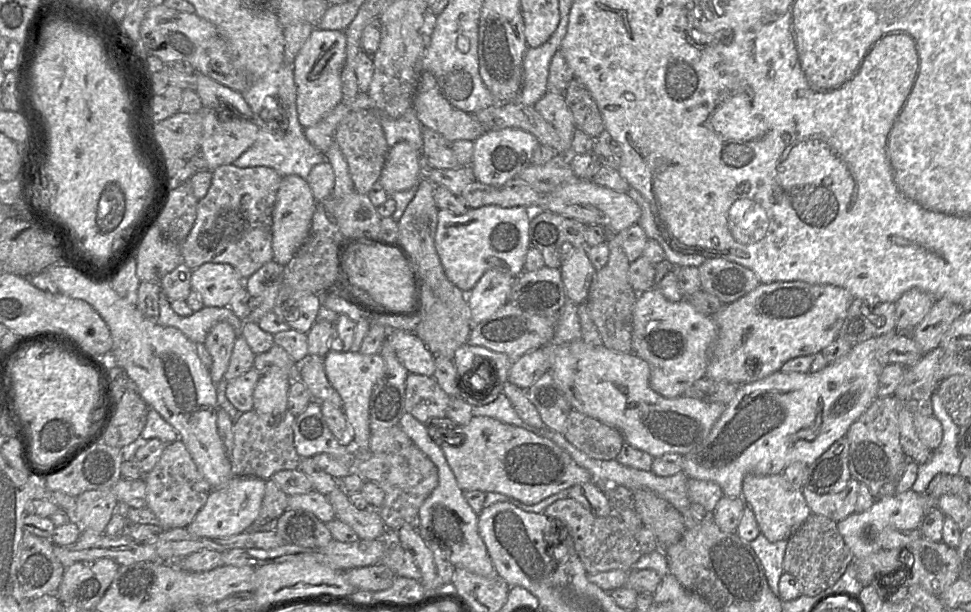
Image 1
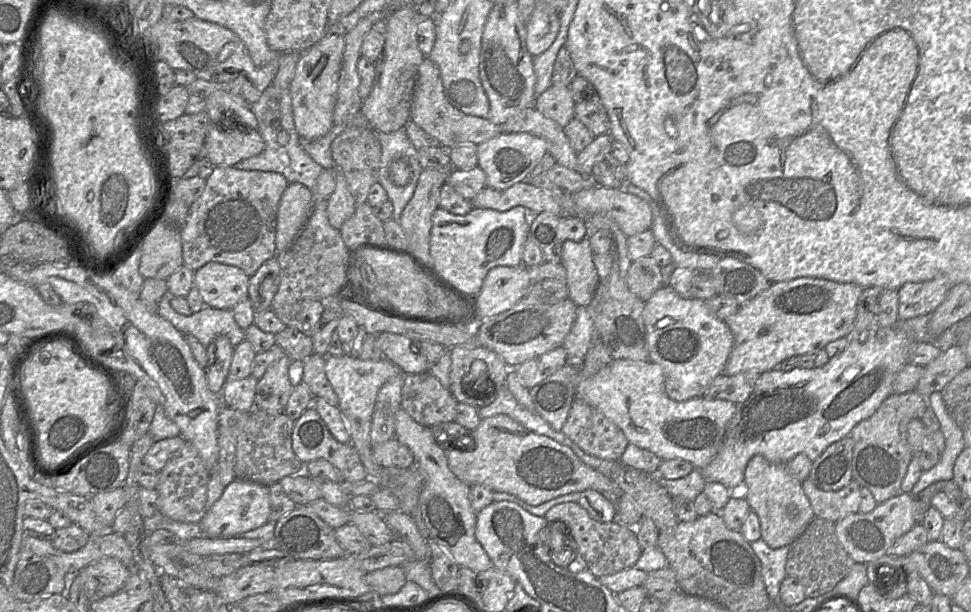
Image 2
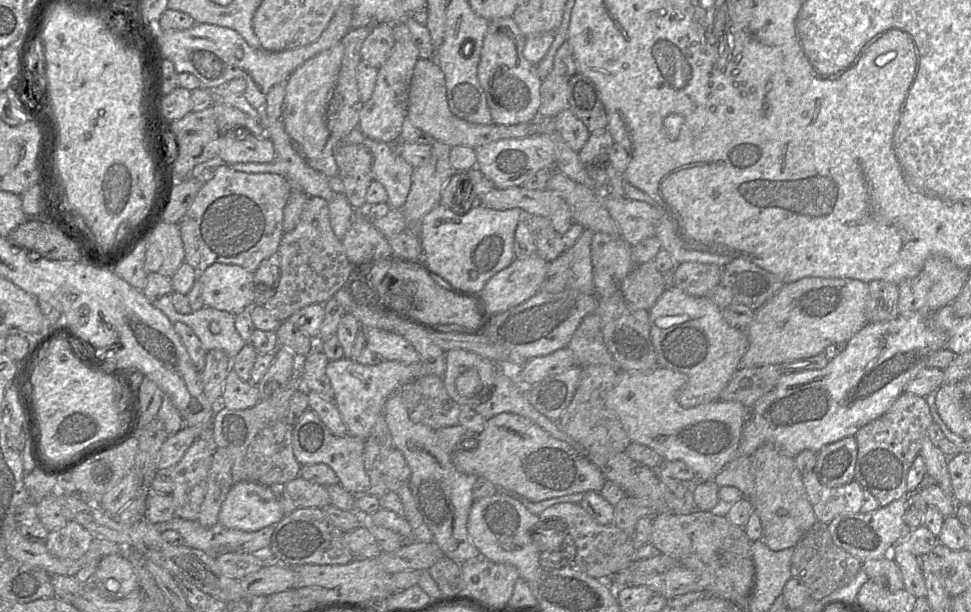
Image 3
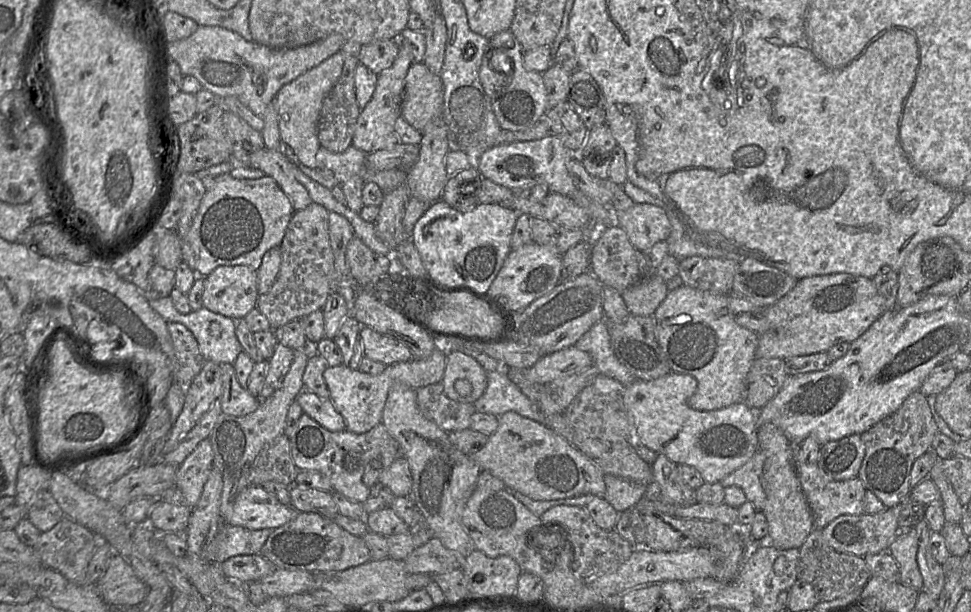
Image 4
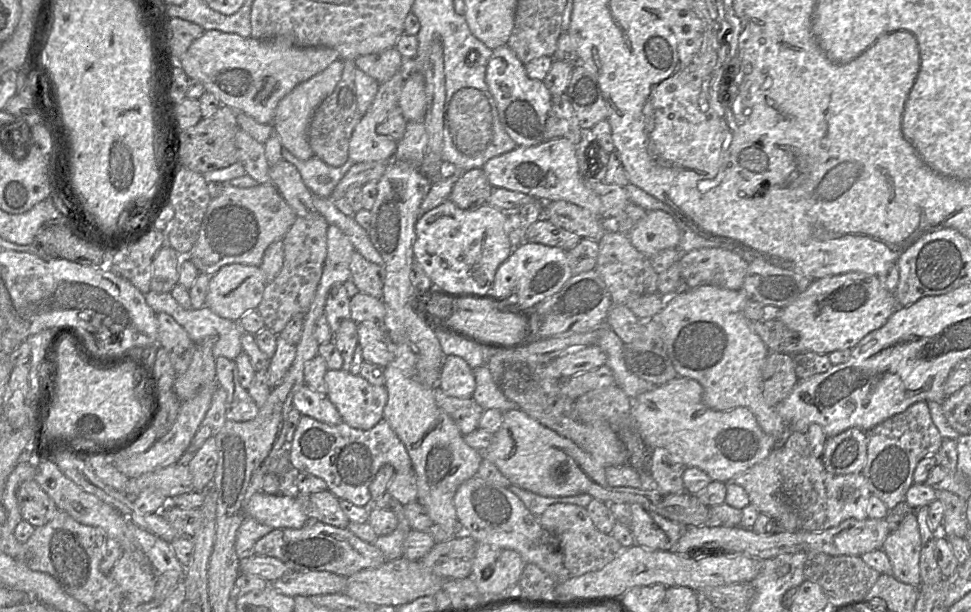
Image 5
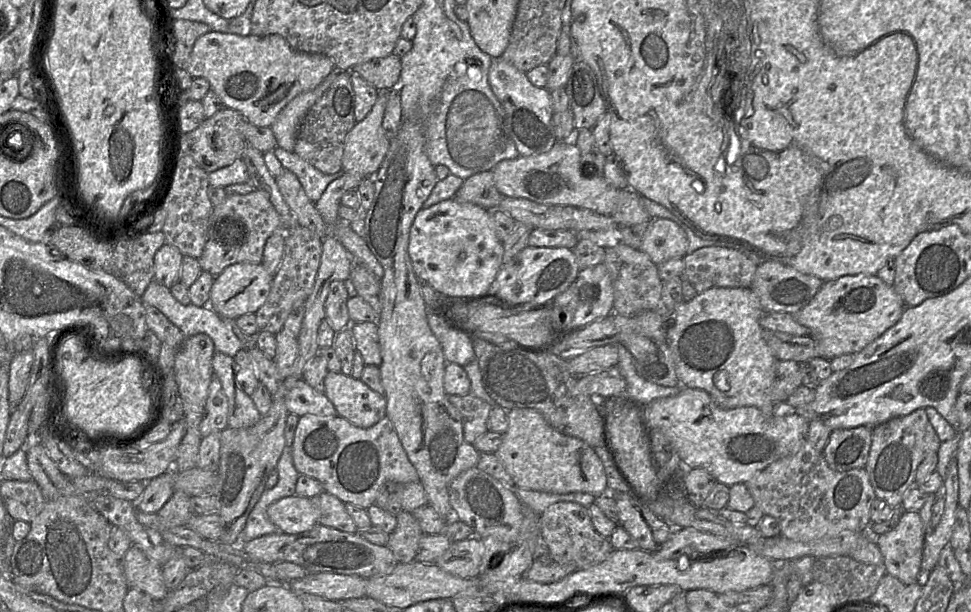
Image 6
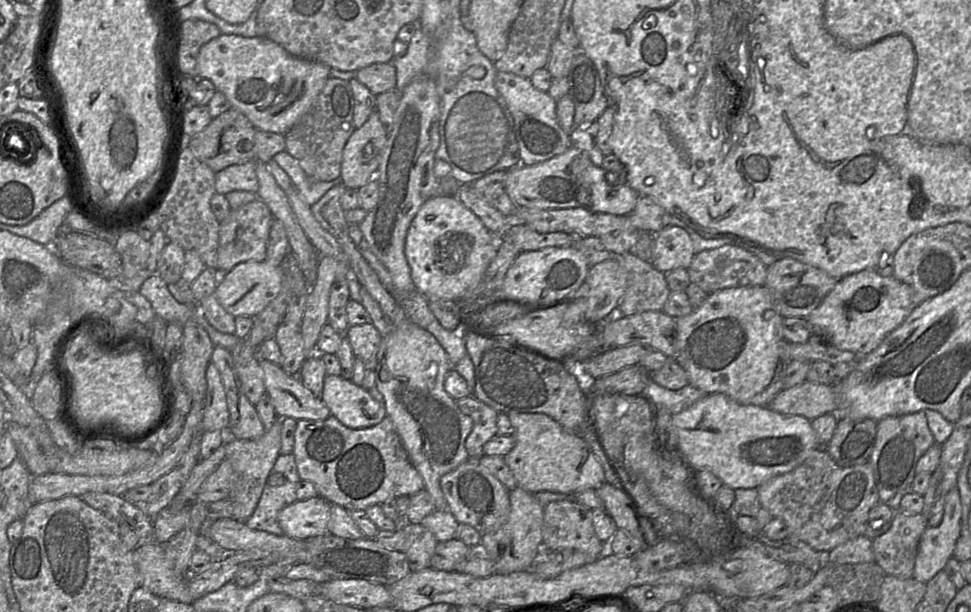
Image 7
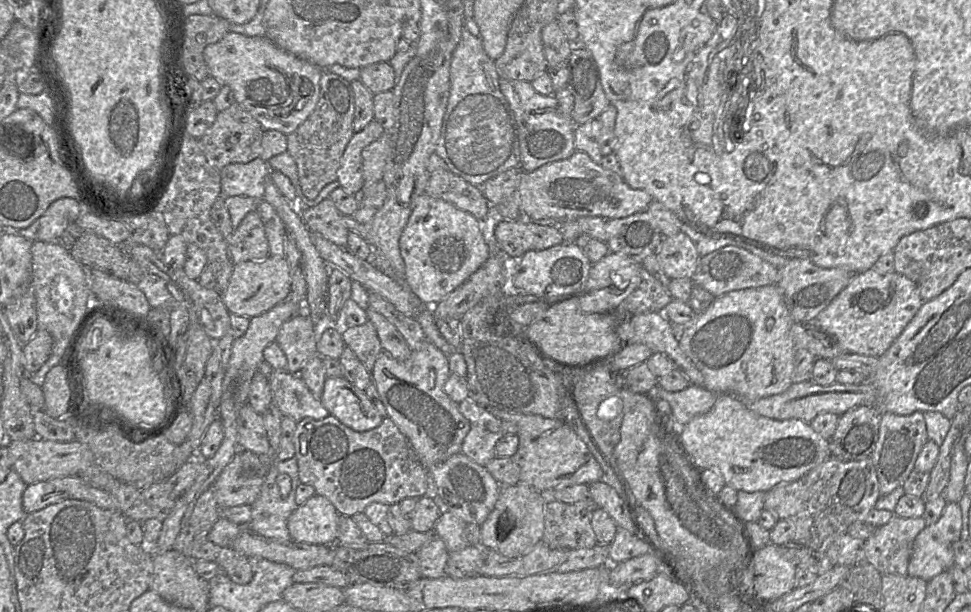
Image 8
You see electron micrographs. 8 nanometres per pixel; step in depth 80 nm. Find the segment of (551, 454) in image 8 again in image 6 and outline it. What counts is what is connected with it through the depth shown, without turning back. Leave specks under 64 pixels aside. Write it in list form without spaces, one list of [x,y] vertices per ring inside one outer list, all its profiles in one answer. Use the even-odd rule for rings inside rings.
[[[534,409],[507,412],[508,428],[494,454],[517,487],[554,494],[581,492],[594,497],[608,490],[603,462],[584,441],[557,431]]]

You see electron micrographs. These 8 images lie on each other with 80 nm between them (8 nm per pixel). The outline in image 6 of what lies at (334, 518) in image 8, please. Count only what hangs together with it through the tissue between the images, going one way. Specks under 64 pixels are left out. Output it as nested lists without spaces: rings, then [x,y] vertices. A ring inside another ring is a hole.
[[[297,495],[284,497],[272,503],[267,514],[280,532],[300,534],[318,524],[319,510],[311,498]]]

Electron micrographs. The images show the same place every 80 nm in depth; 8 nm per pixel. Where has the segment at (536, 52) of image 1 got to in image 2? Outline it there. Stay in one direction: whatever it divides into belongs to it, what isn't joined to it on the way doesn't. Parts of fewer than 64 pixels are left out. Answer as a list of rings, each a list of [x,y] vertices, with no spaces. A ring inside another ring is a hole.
[[[560,22],[559,31],[550,47],[538,56],[533,57],[533,68],[536,76],[535,99],[552,85],[553,65],[559,49],[565,44],[568,29],[562,29]]]

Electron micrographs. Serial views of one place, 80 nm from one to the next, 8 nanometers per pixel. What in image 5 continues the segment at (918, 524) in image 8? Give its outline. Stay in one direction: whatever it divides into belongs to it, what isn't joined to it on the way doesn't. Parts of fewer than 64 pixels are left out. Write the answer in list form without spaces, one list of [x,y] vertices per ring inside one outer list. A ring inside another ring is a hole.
[[[916,513],[908,515],[898,529],[889,533],[881,549],[887,554],[891,574],[897,580],[920,587],[921,538]]]

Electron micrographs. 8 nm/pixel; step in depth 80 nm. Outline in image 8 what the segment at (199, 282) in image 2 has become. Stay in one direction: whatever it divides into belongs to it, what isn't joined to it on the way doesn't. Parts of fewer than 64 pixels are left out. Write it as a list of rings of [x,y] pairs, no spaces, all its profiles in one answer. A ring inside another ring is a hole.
[[[269,256],[261,261],[235,264],[222,301],[231,314],[253,318],[286,300],[291,291],[291,276],[285,257]]]

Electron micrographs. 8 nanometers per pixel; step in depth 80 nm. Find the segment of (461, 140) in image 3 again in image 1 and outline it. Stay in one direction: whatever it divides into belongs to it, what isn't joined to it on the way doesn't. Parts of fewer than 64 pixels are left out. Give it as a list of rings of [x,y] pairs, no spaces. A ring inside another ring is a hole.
[[[427,70],[420,75],[413,107],[422,126],[440,133],[449,143],[456,140],[475,141],[486,131],[473,114],[455,108],[443,97],[434,75]]]

